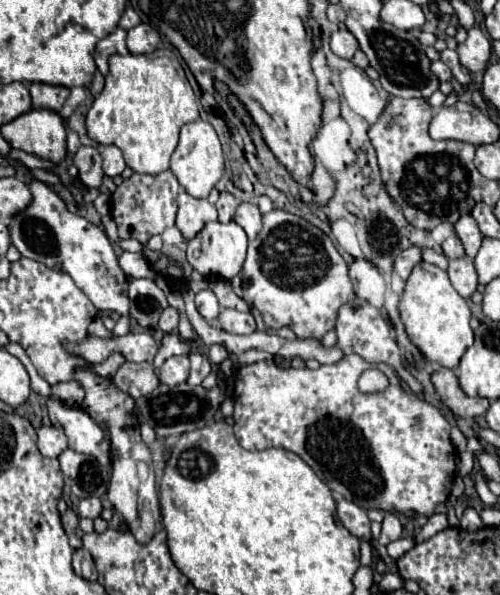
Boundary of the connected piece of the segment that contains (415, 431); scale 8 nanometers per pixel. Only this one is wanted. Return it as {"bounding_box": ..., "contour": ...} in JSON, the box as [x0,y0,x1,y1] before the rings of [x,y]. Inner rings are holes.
{"bounding_box":[233,355,457,517],"contour":[[[345,355],[341,361],[333,363],[333,365],[321,365],[319,369],[295,369],[295,367],[277,367],[273,361],[257,361],[251,365],[243,365],[237,369],[235,373],[235,393],[233,393],[233,401],[235,401],[235,437],[239,441],[239,445],[247,451],[261,451],[261,449],[269,449],[269,447],[283,447],[287,451],[293,451],[295,455],[299,455],[315,473],[321,481],[325,481],[329,485],[329,489],[333,493],[339,493],[341,497],[345,497],[347,501],[363,507],[363,509],[381,509],[387,513],[401,513],[405,517],[417,517],[417,515],[425,515],[431,517],[437,509],[437,505],[445,503],[451,495],[451,485],[453,485],[453,477],[455,477],[455,469],[457,469],[457,451],[451,443],[451,425],[445,419],[445,415],[431,403],[427,403],[425,399],[421,399],[419,395],[415,395],[413,391],[403,391],[401,389],[401,381],[397,377],[397,371],[393,371],[391,367],[379,363],[379,365],[371,365],[367,361],[363,361],[359,355]],[[369,367],[377,367],[381,369],[387,379],[389,379],[389,387],[381,393],[371,393],[365,395],[357,389],[357,379],[359,375],[369,369]]]}

